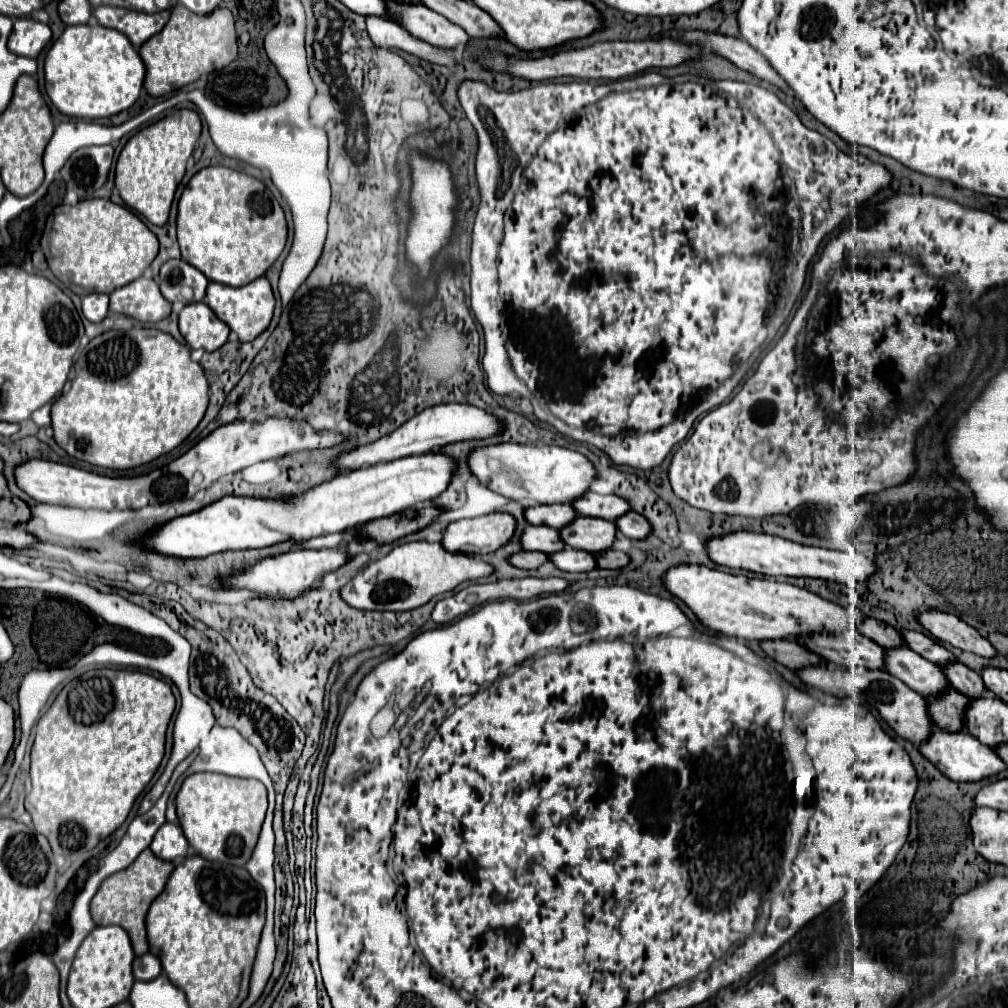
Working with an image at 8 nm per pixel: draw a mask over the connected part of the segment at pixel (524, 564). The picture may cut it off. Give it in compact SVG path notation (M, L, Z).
M519 552L511 556L511 564L517 568L525 568L525 570L535 570L543 566L545 562L549 562L549 556L543 552Z

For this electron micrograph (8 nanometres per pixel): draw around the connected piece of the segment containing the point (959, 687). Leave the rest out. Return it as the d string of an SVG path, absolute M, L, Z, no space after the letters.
M957 662L957 664L947 664L945 668L949 680L951 680L951 686L957 690L957 692L963 692L967 698L981 698L983 692L985 692L985 684L983 684L983 678L981 674L973 672L971 668L967 668L965 664Z

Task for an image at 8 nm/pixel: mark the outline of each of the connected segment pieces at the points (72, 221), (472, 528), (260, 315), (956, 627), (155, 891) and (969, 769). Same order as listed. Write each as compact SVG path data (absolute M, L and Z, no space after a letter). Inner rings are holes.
M81 200L75 206L61 204L53 210L47 262L51 272L79 296L91 292L111 294L115 288L129 284L151 266L157 252L157 236L131 210L111 200Z
M503 512L469 520L457 520L449 524L449 528L445 530L443 546L449 552L487 556L505 546L513 538L515 528L515 518Z
M261 276L241 288L209 282L205 302L219 316L219 320L223 320L239 336L241 342L253 342L261 332L265 332L273 318L273 310L275 310L275 296L273 296L273 290L265 276Z
M923 612L923 616L919 616L919 622L937 638L937 640L945 640L961 650L979 654L983 658L995 658L997 650L993 648L993 644L989 640L985 640L975 628L971 628L969 624L961 622L957 616L953 614L941 614L941 612Z
M145 850L137 856L137 860L125 868L123 872L117 872L109 878L103 880L101 888L97 890L93 902L91 902L91 916L95 920L97 926L109 926L109 924L117 924L121 928L127 930L133 950L137 956L145 954L149 950L149 942L147 942L147 930L145 930L145 916L147 910L151 906L151 902L163 892L167 878L171 876L175 864L157 858L151 850Z
M939 730L939 736L935 736L931 744L923 744L921 752L925 758L937 764L945 776L949 776L955 782L981 782L985 778L997 776L999 772L1007 768L1007 764L999 758L999 754L993 748L979 744L979 740L975 740L975 736L971 736L969 732L949 734L949 732Z

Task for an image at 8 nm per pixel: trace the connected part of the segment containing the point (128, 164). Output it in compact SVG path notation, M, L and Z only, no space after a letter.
M175 110L159 122L139 130L121 150L115 166L115 186L121 192L123 202L145 216L151 224L163 226L169 218L169 210L175 198L175 190L185 176L187 160L195 150L195 142L201 136L201 118L193 110Z

